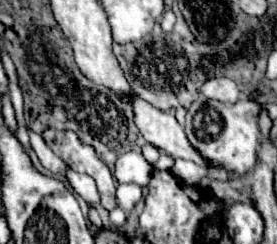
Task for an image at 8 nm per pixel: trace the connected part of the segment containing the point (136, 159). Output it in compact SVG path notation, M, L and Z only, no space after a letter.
M135 150L121 154L113 170L113 176L117 178L119 184L137 184L141 188L149 184L151 174L153 174L153 166L143 158L143 154Z

